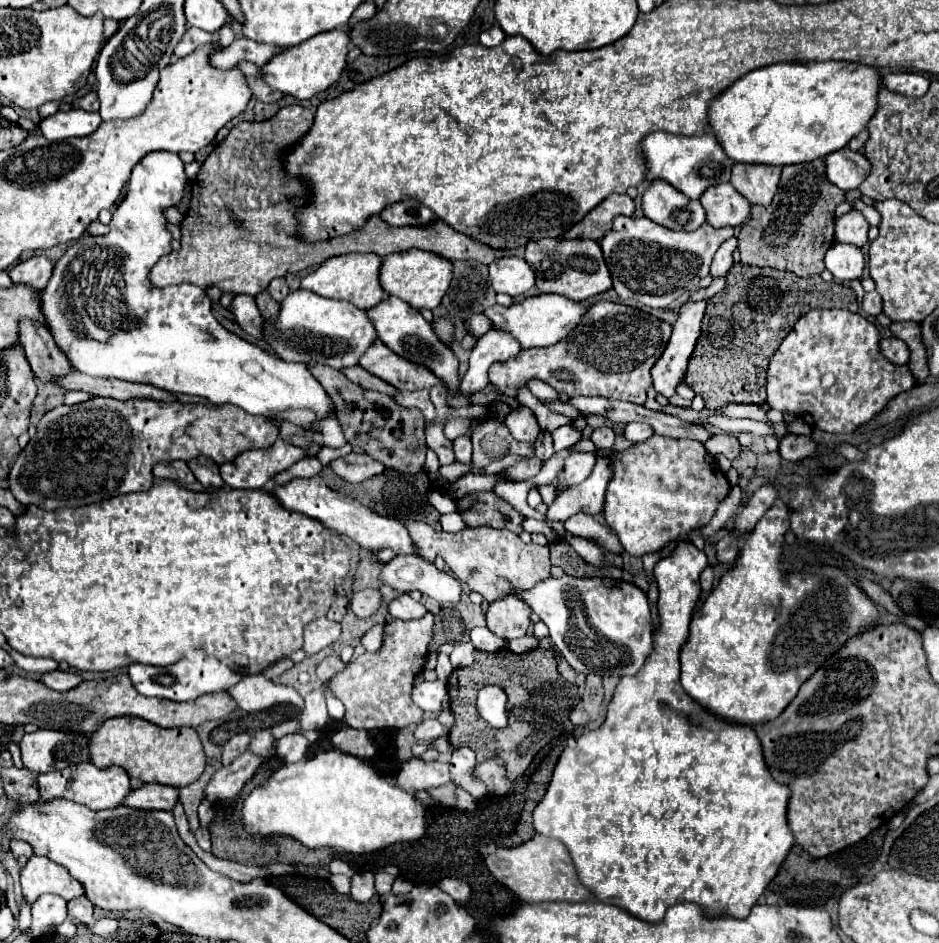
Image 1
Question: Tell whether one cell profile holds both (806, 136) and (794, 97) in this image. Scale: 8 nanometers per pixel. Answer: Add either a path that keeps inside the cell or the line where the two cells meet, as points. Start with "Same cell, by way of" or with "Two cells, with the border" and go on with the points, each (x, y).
Same cell, by way of (790, 136), (789, 105)

